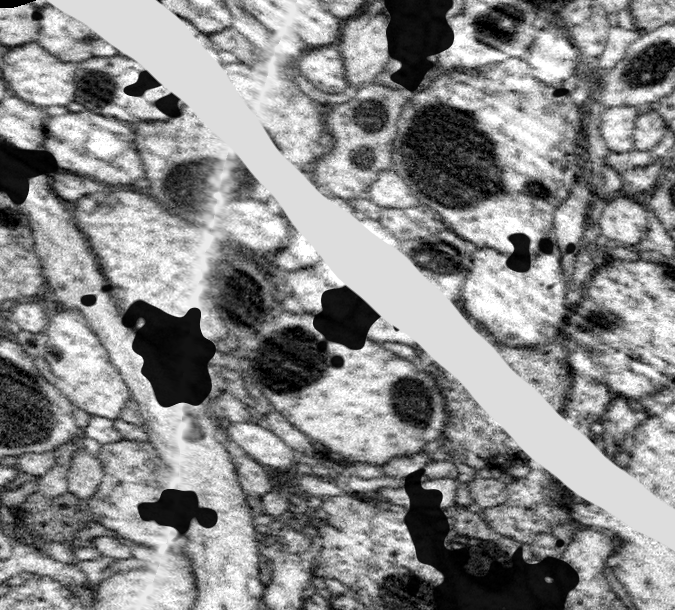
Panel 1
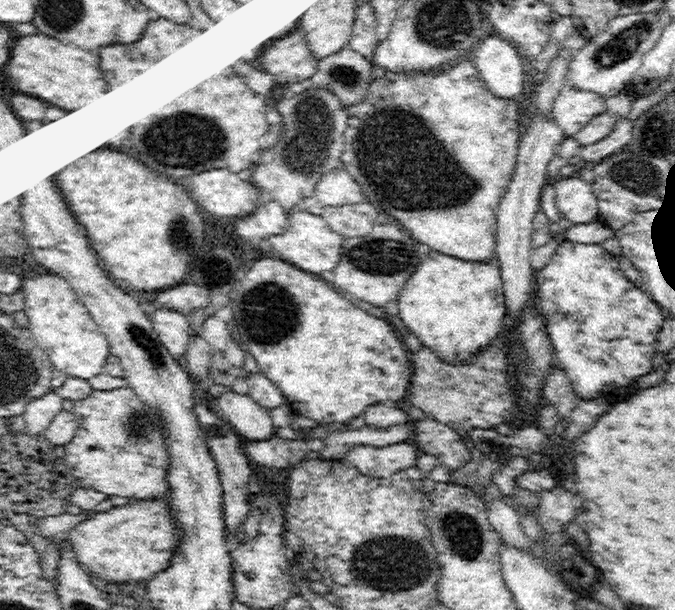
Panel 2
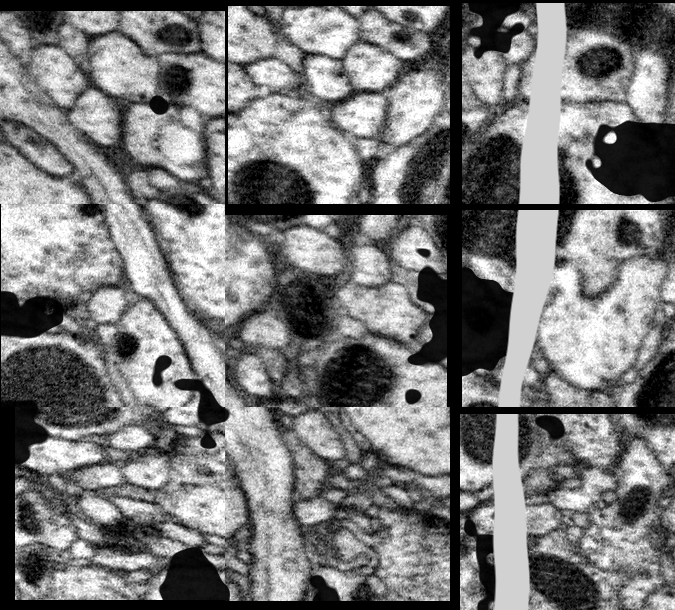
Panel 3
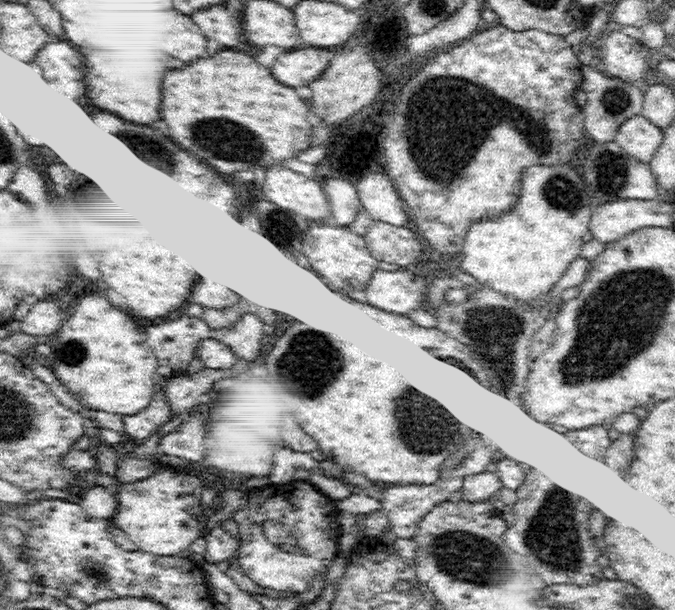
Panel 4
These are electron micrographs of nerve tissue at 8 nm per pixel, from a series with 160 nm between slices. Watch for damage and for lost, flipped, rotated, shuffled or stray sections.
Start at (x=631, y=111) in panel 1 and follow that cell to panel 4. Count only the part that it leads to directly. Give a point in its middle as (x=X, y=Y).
(x=637, y=137)

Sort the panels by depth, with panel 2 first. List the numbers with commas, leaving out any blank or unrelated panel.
2, 1, 3, 4

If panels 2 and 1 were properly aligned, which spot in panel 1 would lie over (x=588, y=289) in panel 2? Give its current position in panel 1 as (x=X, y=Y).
(x=645, y=303)

